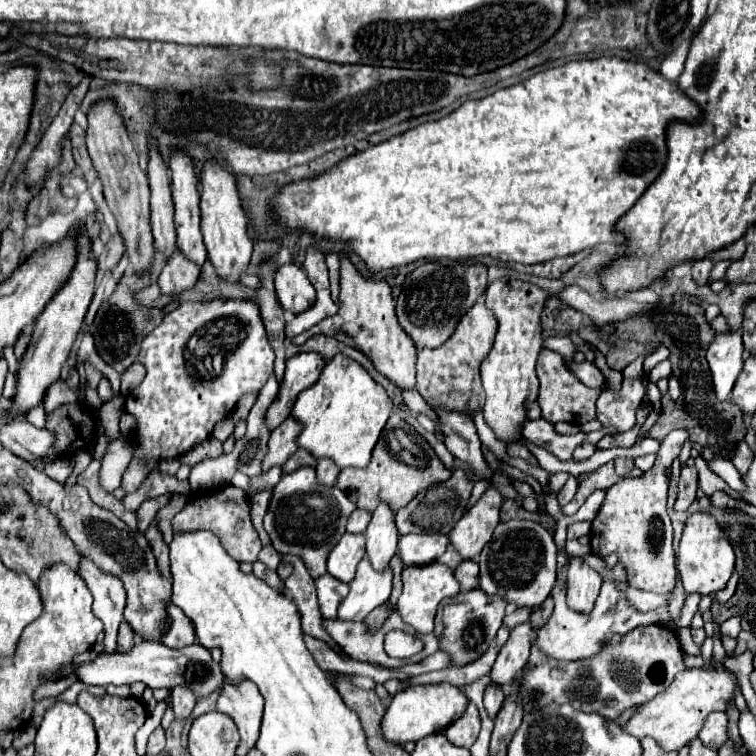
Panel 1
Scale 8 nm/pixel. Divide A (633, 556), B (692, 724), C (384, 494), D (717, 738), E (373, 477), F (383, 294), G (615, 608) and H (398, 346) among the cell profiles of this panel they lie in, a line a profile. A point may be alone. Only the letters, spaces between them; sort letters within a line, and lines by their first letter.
A
B
C E
D
F H
G

